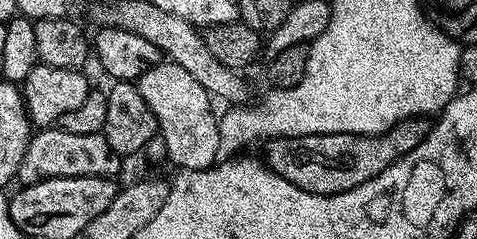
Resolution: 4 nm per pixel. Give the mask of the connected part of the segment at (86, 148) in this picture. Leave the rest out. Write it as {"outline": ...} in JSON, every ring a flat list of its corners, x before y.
{"outline":[[55,125,50,129,36,130,32,134,29,145,25,149,25,157,21,157,17,179,23,185,40,183,57,177,110,179,118,176,119,163,121,163,121,156,111,148,109,141,102,133,98,135,65,133,62,127]]}

